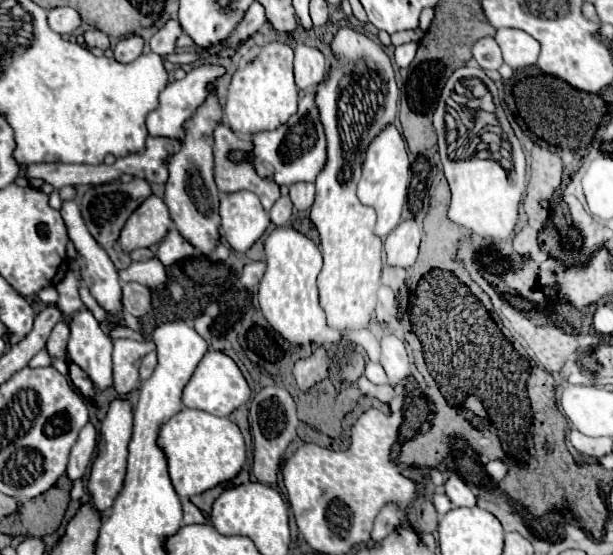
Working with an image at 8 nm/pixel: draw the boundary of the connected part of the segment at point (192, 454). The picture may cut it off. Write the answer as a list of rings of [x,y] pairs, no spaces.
[[[183,407],[177,415],[173,415],[161,427],[157,445],[167,457],[169,477],[179,497],[193,497],[229,481],[245,465],[245,441],[239,427],[227,417],[209,415],[199,409]]]

